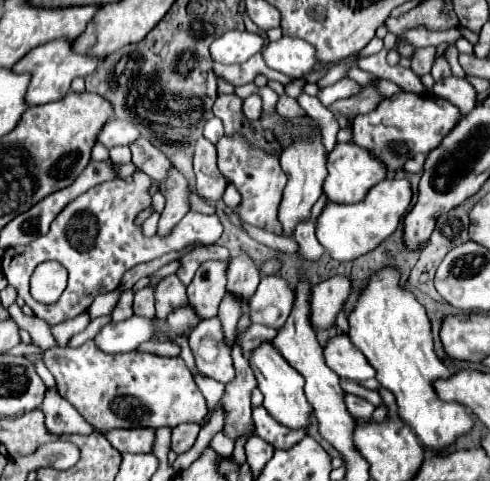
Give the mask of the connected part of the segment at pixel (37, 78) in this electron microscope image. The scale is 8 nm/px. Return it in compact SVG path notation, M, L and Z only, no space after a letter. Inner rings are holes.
M57 39L57 41L49 41L41 47L35 47L33 51L29 51L21 61L17 61L13 65L13 73L29 73L31 81L29 81L29 89L25 95L25 103L27 107L35 107L35 105L45 105L49 101L57 101L63 99L69 93L69 85L75 77L87 77L89 73L93 73L97 69L97 65L103 59L95 59L95 57L87 57L87 55L77 55L71 51L71 41L65 39Z

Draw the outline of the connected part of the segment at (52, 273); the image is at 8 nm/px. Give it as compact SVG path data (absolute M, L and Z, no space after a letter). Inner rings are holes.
M45 261L37 265L31 277L31 295L39 303L53 303L61 297L67 285L67 273L61 263Z

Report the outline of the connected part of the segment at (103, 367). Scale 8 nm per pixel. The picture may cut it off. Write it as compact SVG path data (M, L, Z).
M89 339L77 349L51 347L43 353L43 361L55 377L57 393L67 399L97 433L129 427L177 427L179 423L187 421L199 423L207 413L207 401L201 391L197 391L191 373L187 365L183 365L181 357L159 357L151 353L107 355L95 347L93 339Z

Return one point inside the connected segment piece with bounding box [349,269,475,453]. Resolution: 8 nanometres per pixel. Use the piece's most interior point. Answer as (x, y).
(388, 325)

